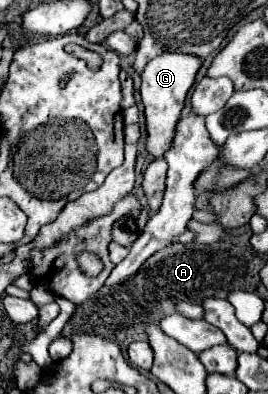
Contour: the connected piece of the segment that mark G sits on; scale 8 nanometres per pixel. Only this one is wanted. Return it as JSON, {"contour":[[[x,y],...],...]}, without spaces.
{"contour":[[[161,54],[157,58],[153,58],[143,74],[141,74],[141,102],[145,108],[145,126],[147,126],[147,154],[153,158],[163,158],[163,154],[171,148],[171,142],[175,138],[175,130],[177,130],[177,120],[181,116],[183,110],[183,102],[185,96],[189,92],[189,88],[195,82],[195,74],[201,66],[201,58],[191,56],[191,54]]]}

